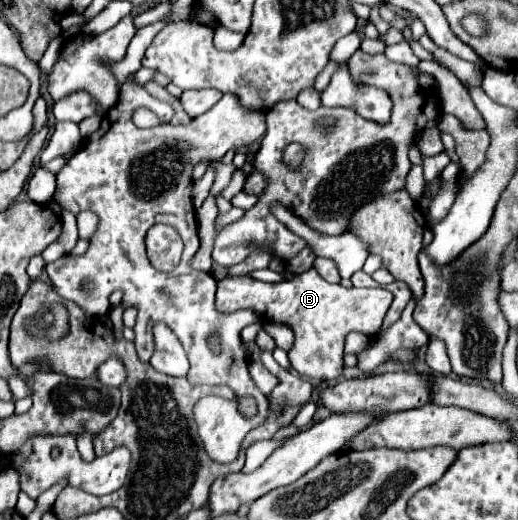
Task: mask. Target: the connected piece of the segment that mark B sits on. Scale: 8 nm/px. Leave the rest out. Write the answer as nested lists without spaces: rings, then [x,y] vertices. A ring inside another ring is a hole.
[[[315,268],[277,284],[261,282],[249,276],[233,276],[223,278],[217,286],[217,310],[221,314],[253,308],[261,320],[289,326],[295,334],[293,350],[289,350],[293,368],[299,374],[321,380],[331,380],[341,374],[345,336],[349,332],[361,332],[367,338],[373,338],[379,332],[389,307],[390,292],[385,288],[345,288],[341,284],[329,284],[317,274]]]

